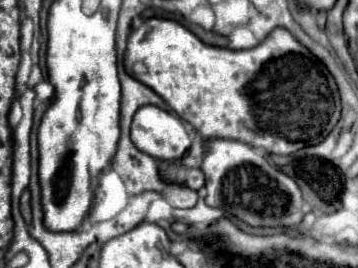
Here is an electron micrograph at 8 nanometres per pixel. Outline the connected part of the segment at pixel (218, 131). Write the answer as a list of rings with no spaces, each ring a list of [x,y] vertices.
[[[152,18],[128,36],[124,66],[128,74],[156,90],[156,94],[160,94],[174,112],[188,120],[202,138],[232,138],[264,148],[268,154],[274,152],[286,156],[300,148],[320,144],[340,118],[340,96],[332,74],[286,28],[272,30],[264,42],[250,50],[230,50],[206,46],[188,28],[174,20]]]

